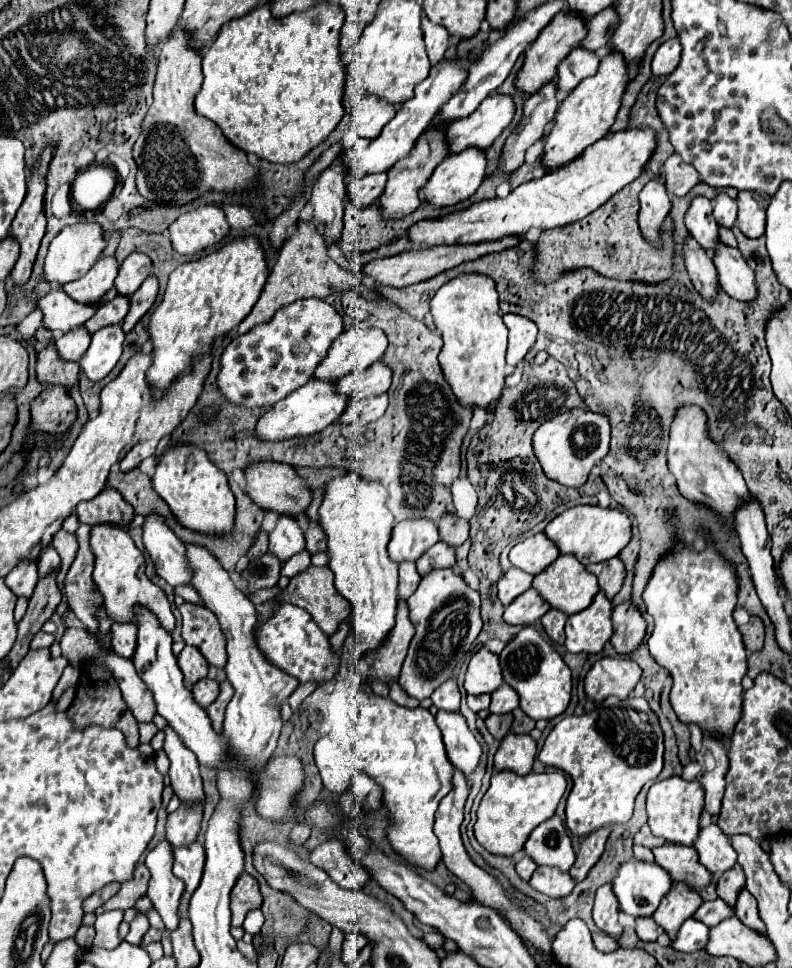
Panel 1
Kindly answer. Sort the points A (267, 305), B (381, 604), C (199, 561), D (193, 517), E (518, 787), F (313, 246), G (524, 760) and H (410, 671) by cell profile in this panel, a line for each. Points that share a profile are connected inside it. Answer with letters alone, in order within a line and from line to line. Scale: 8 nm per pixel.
A F
B
C
D
E
G
H

